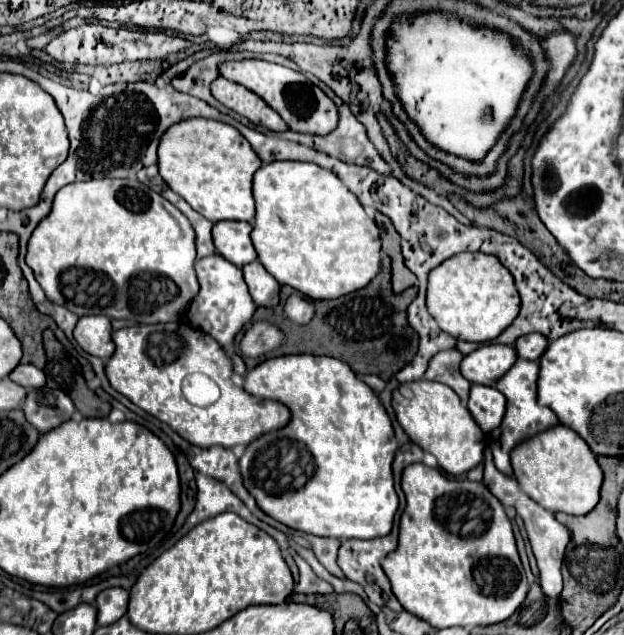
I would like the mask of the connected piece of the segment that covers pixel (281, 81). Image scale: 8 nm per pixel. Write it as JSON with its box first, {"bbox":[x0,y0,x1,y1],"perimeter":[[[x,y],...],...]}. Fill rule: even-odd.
{"bbox":[218,60,338,134],"perimeter":[[[236,60],[236,62],[220,62],[218,64],[220,76],[228,78],[230,82],[242,84],[262,100],[268,102],[272,110],[276,110],[288,124],[288,128],[296,132],[310,132],[310,134],[330,134],[338,124],[338,110],[334,102],[314,86],[302,72],[294,72],[286,66],[264,62],[264,60]]]}

